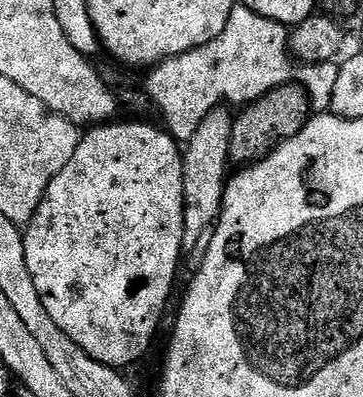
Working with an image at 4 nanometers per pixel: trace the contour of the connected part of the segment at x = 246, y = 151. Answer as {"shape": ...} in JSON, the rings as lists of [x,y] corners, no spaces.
{"shape":[[[298,83],[283,84],[279,88],[269,90],[261,98],[246,105],[240,116],[231,121],[231,137],[229,138],[229,160],[235,166],[250,166],[257,160],[268,159],[269,153],[276,146],[289,138],[300,135],[308,127],[313,105],[306,88]]]}

